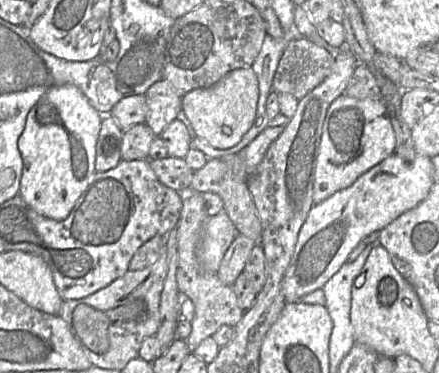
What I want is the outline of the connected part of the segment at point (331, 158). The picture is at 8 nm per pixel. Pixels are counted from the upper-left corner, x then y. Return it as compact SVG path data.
M345 93L329 106L315 168L313 204L321 203L395 153L395 133L382 100L356 99Z

